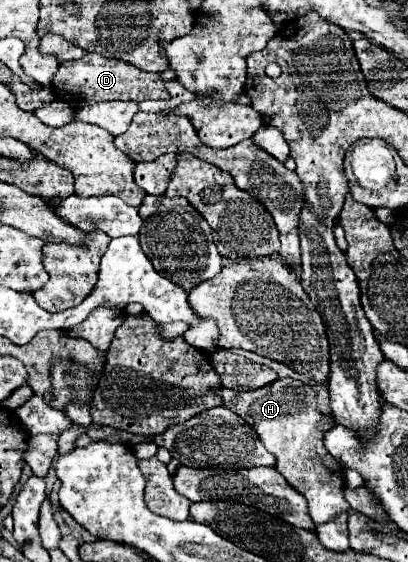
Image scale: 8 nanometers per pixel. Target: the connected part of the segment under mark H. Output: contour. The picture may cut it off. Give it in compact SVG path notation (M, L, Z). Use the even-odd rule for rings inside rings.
M278 379L272 385L266 385L266 387L254 389L254 391L234 391L234 389L220 387L220 397L224 401L224 407L232 409L232 413L242 417L248 425L252 425L252 429L262 439L264 447L276 457L278 473L284 475L284 479L308 499L310 517L316 525L322 525L322 523L334 519L342 511L350 511L348 503L344 499L344 475L342 475L344 469L334 457L328 455L328 451L322 443L324 431L320 431L318 425L324 419L324 415L316 407L316 393L312 387L302 385L300 381L292 381L292 379Z

